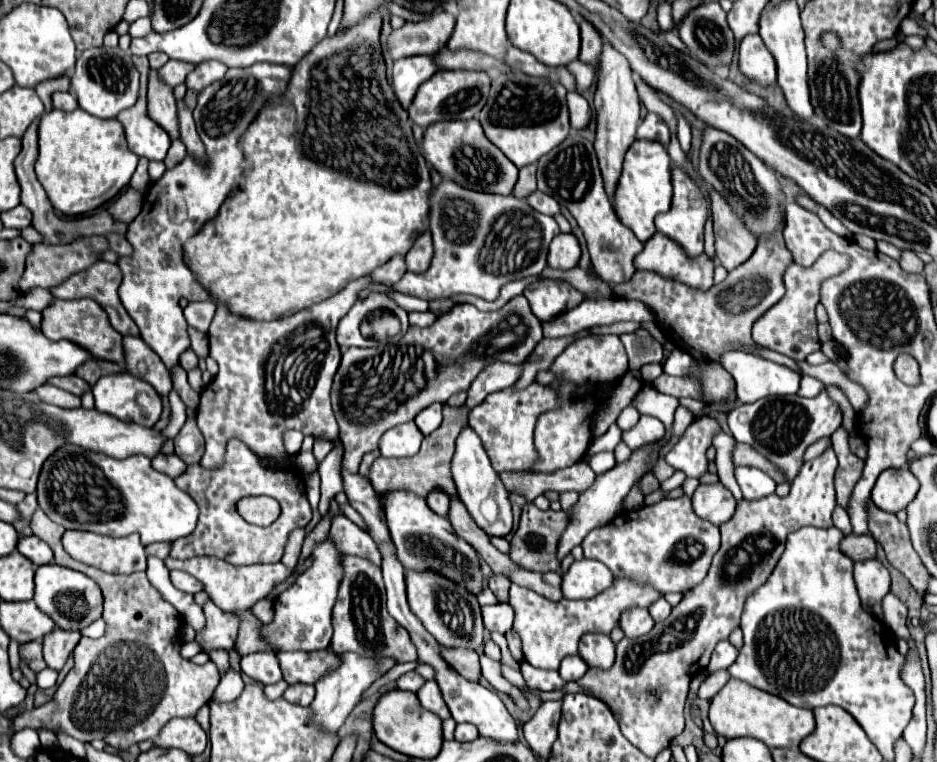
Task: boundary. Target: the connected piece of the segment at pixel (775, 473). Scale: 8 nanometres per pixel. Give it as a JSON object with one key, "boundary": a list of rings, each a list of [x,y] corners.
{"boundary":[[[736,444],[732,458],[734,458],[736,466],[752,466],[752,468],[766,472],[776,484],[786,482],[786,476],[780,470],[776,470],[776,466],[770,460],[764,460],[764,456],[760,456],[760,452],[752,450],[752,446],[748,446],[748,444]]]}

